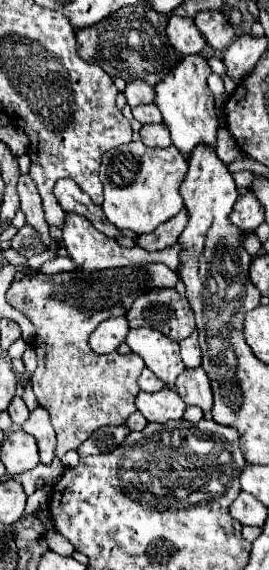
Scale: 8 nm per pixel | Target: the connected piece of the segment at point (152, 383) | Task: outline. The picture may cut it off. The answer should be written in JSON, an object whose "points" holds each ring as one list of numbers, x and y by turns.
{"points":[[150,369,142,371,138,385,140,385,142,391,160,391,160,389,164,389,164,383]]}

